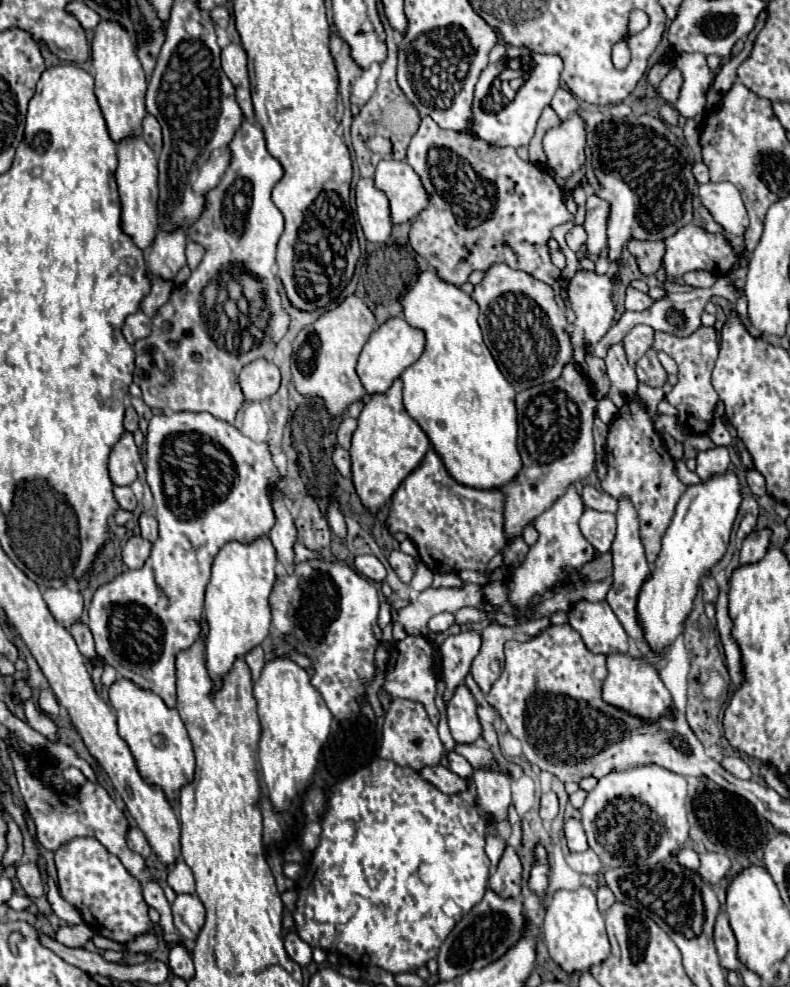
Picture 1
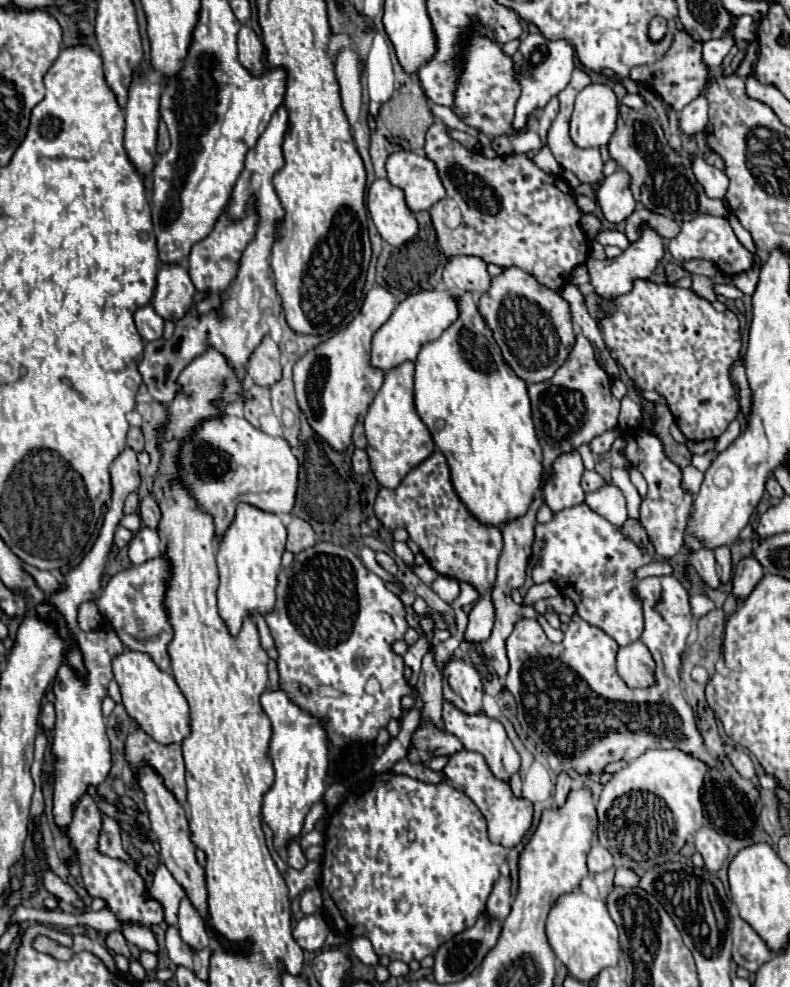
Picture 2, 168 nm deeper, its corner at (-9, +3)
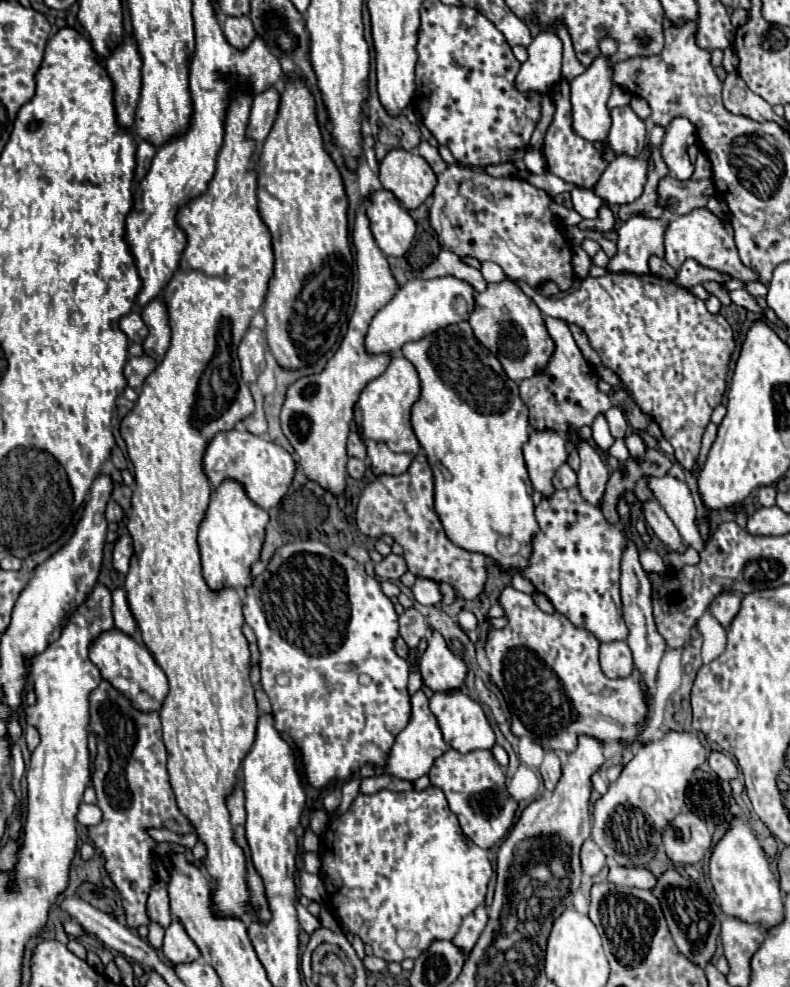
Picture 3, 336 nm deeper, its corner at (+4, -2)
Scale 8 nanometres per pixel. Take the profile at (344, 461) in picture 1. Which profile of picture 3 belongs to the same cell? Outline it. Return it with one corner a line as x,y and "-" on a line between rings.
349,458
349,462
347,462
347,472
349,472
349,476
351,476
351,478
363,478
365,470
367,470
367,466
365,466
365,462
363,462
363,460

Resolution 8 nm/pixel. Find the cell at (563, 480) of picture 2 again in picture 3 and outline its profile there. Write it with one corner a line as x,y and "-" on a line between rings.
531,430
527,444
523,446
527,470
533,488
541,494
553,494
553,470
567,460
567,440
555,430

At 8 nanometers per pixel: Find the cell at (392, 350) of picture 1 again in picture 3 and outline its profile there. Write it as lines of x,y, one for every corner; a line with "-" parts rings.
441,276
441,278
413,278
409,280
393,300
383,306
367,332
365,346
371,354
395,354
401,350
405,342
421,340
423,336
445,328
449,324
457,324
459,320
467,320
469,312
475,306
475,288
455,276

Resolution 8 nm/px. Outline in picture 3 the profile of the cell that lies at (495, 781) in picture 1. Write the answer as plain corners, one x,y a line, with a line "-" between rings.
461,689
454,692
435,692
429,698
429,708
441,726
445,742
455,748
457,752
471,752
471,750
489,750
495,744
495,734
493,728
481,708
479,702
475,702
471,696
463,694

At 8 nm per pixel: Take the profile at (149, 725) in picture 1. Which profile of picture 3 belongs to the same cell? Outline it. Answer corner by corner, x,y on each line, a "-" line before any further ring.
117,628
101,632
99,638
95,638
89,646
89,658
101,670
101,676
107,682
113,682
113,686
117,686
117,690
121,690
123,694
129,694
129,698
133,698
133,702
137,702
141,710
161,708
161,702
169,692
167,676
155,662
153,654
135,636
125,634

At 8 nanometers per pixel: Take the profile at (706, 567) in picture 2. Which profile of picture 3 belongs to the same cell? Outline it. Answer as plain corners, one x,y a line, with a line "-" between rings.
647,500
641,504
641,512
647,520
647,524
653,528
653,532
661,538
661,542
669,548
669,550
677,550
683,552
683,542
681,536
677,534
677,528
673,526
673,522
669,520
669,516
665,514
665,510
661,510
657,500

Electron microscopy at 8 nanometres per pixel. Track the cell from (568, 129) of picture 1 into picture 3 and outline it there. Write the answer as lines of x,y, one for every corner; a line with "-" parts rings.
597,56
587,70
577,76
571,82
571,104
573,104
573,128
577,134
581,134
585,140
595,142
599,140
601,144
608,146
607,136
611,128
610,111
607,110
607,98
613,88
613,64
609,62
607,56

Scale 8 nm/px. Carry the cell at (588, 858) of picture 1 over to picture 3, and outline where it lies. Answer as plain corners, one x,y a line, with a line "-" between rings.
587,838
581,848
581,866
587,876
595,876
605,866
605,854
591,838

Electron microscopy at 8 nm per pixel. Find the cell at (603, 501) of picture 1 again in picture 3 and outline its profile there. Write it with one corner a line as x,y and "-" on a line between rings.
563,464
557,468
555,476
553,476
553,486
555,488
569,488
577,484
577,474
569,468
569,464

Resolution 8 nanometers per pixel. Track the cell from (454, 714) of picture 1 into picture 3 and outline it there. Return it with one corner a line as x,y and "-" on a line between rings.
431,630
431,636
427,638
427,650
419,658
419,668
423,682
433,692
459,688
467,676
463,658
447,648
441,632
437,630

